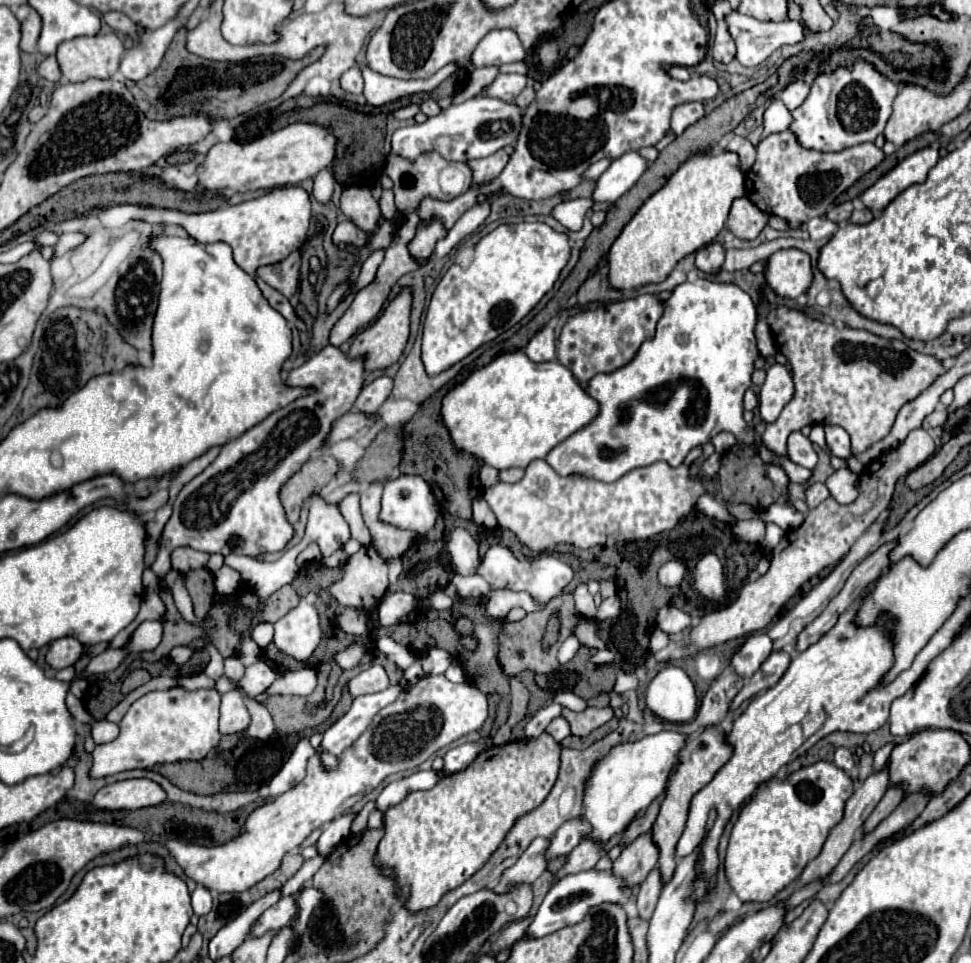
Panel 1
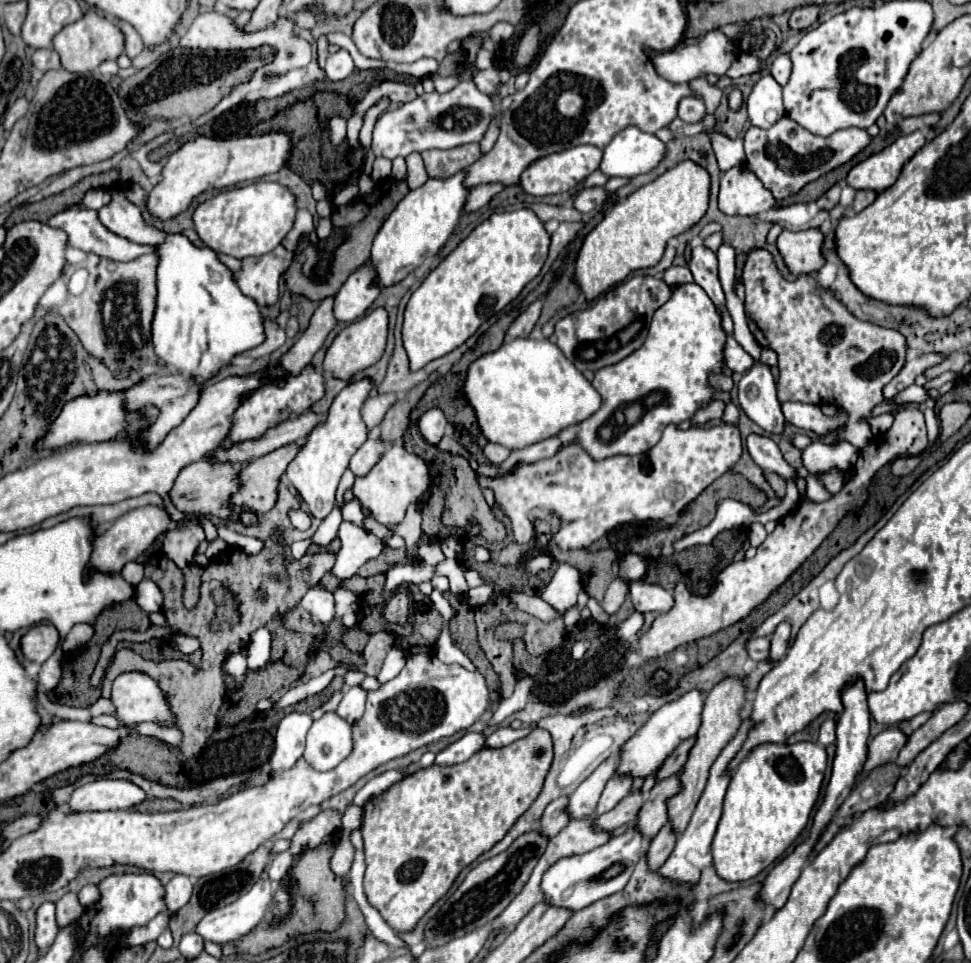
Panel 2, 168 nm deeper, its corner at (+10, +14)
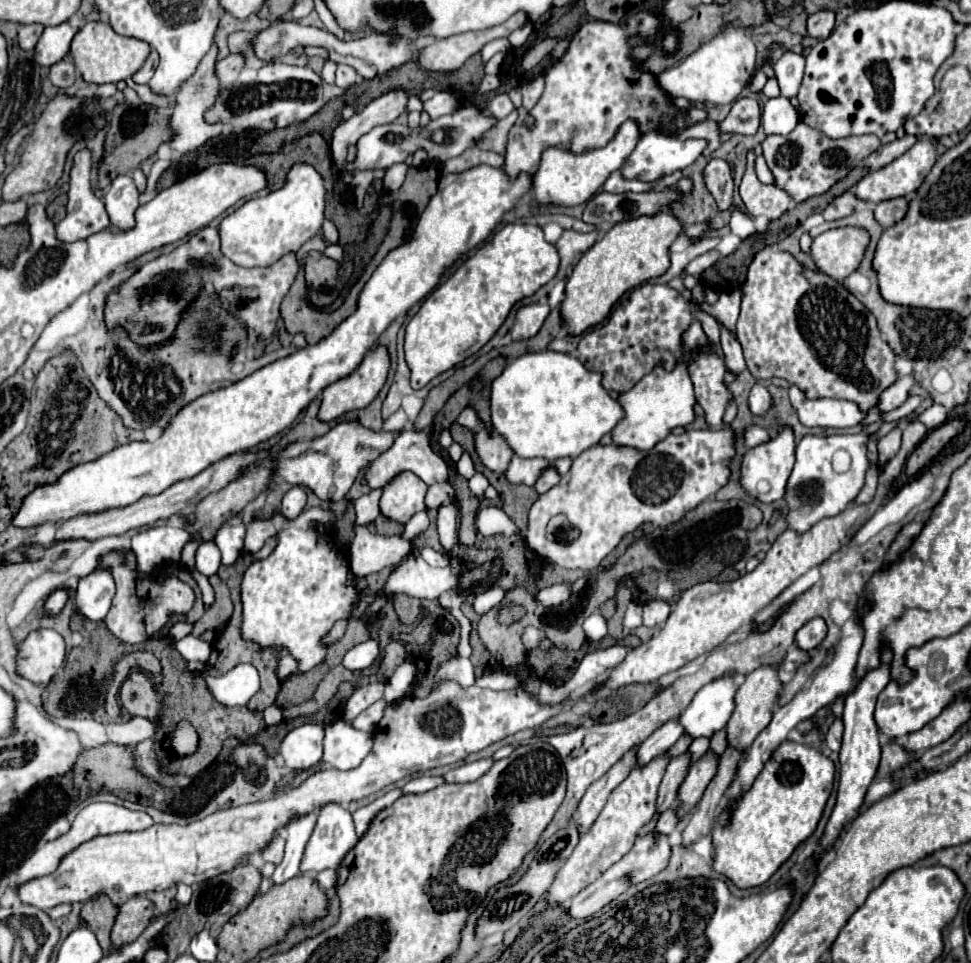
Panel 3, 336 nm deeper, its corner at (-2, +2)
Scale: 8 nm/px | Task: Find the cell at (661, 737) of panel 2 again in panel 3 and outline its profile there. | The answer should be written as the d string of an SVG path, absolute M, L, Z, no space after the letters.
M724 676L706 684L678 716L684 732L692 738L710 738L714 732L722 730L734 710L734 692L734 676Z

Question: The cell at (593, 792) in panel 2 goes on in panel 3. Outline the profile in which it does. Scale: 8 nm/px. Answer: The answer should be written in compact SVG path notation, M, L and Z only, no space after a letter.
M670 720L664 726L660 726L644 744L640 744L636 752L636 768L640 768L640 764L648 764L648 760L654 760L656 756L660 756L660 752L668 752L668 748L682 734L684 734L684 728L676 720Z

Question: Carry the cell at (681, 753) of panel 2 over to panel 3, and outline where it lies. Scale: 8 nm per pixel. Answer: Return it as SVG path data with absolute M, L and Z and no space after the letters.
M720 730L720 732L716 732L716 734L710 738L710 750L716 752L718 756L724 752L726 746L728 746L728 744L726 744L726 730Z

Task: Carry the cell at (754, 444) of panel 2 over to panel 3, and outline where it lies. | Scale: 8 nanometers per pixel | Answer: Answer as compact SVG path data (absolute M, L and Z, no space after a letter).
M752 426L744 434L744 442L748 448L756 448L756 444L766 444L768 440L770 440L770 434L760 426Z

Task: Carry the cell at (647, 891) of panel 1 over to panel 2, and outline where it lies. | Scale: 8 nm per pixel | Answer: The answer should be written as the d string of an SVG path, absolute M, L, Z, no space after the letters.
M668 822L658 834L656 838L650 842L650 848L648 848L648 866L652 870L658 870L666 858L670 856L670 852L674 850L674 844L678 840L678 834L672 830L672 824Z

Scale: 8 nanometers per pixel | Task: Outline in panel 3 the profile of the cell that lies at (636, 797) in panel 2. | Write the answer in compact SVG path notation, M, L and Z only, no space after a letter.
M688 752L678 756L678 758L672 758L668 768L666 768L666 774L660 782L660 788L658 788L658 798L656 798L656 814L662 814L666 812L674 802L676 802L676 792L678 792L678 786L680 782L684 780L684 774L690 766L690 760L688 760Z

